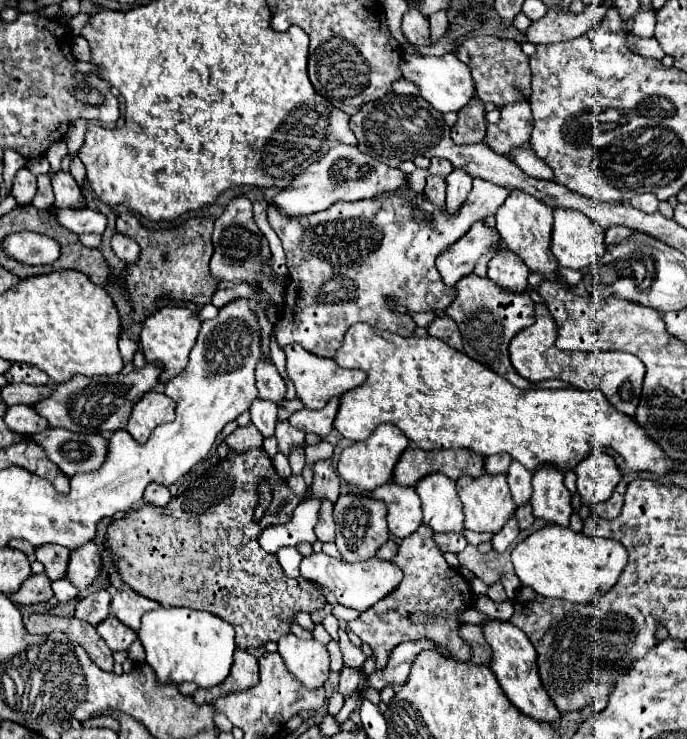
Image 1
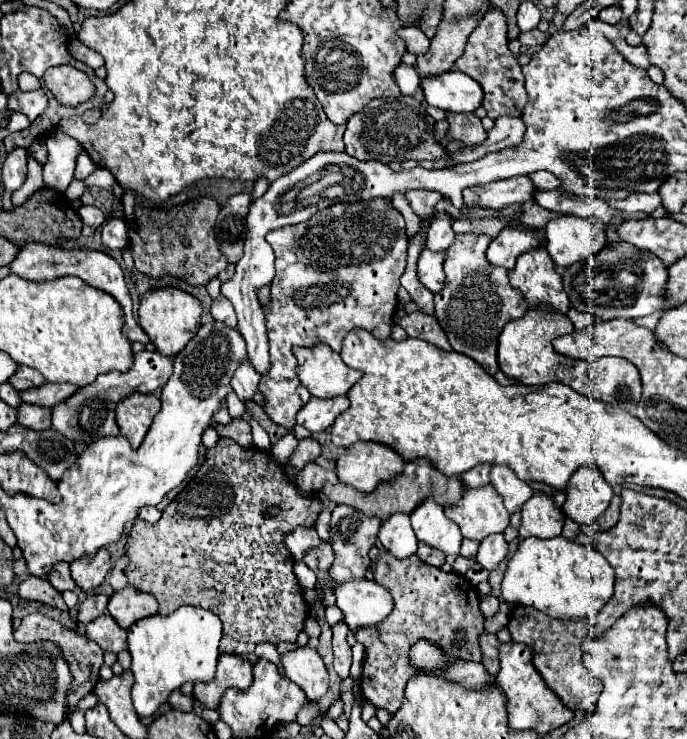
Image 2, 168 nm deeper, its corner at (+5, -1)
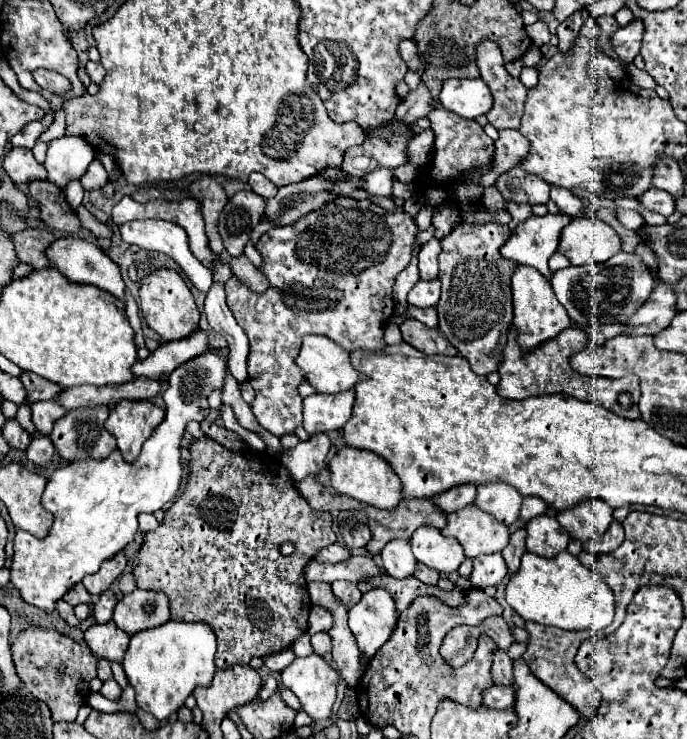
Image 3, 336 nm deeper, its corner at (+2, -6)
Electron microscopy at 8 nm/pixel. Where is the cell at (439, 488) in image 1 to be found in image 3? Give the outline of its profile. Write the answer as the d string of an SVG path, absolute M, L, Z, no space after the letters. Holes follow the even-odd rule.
M420 527L414 531L410 545L416 561L438 571L440 575L456 571L464 561L462 545L458 545L456 539L444 537L438 529L432 527Z

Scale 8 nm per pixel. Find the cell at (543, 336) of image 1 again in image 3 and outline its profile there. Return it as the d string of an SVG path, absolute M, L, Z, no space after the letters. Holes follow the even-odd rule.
M568 327L554 339L542 343L530 353L522 353L516 343L516 331L510 329L508 343L504 351L504 361L500 363L500 383L496 387L498 395L504 399L526 399L534 395L552 395L552 393L564 393L576 399L586 399L592 403L598 403L600 407L624 417L624 419L640 419L640 385L636 375L628 375L624 379L592 379L586 375L578 375L570 367L570 357L578 351L584 351L590 347L590 337L584 329Z

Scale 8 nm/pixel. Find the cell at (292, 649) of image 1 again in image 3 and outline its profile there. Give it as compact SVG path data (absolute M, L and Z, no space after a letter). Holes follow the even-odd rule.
M298 657L280 675L284 687L300 699L302 709L314 721L326 721L332 715L340 675L322 657Z

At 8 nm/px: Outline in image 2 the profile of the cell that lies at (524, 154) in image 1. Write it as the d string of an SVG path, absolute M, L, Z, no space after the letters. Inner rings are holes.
M533 172L533 174L529 174L529 178L533 180L535 188L539 188L539 190L559 188L559 178L555 178L555 174L551 174L551 172Z

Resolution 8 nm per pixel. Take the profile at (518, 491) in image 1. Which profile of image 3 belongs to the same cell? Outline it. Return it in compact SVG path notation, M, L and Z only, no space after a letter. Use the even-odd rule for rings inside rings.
M488 483L486 487L478 487L474 505L496 517L496 521L512 525L520 517L522 495L506 483Z

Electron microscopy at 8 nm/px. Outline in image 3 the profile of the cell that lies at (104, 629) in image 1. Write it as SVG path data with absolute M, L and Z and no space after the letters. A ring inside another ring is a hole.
M114 621L92 625L84 633L84 639L98 659L108 659L108 661L122 661L122 655L130 641L130 637L122 629L118 629Z

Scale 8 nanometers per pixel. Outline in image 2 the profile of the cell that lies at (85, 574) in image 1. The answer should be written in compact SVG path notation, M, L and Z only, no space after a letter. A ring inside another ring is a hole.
M101 548L95 556L91 558L77 558L75 562L71 562L71 576L75 580L75 584L81 590L91 590L95 586L99 586L107 572L109 572L111 564L109 564L109 552L105 548Z

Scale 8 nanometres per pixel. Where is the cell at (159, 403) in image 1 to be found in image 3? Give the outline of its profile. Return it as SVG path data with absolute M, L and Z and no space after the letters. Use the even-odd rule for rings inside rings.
M120 401L110 409L106 431L116 437L124 461L134 463L142 443L164 421L164 409L152 401Z

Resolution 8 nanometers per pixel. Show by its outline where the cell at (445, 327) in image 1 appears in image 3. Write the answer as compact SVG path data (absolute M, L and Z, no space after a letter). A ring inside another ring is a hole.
M408 319L400 325L402 339L414 349L426 355L456 355L456 349L446 341L438 329L430 329L416 319Z

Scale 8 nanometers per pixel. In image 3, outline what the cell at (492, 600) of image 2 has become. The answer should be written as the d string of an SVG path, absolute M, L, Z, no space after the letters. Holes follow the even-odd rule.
M494 617L494 619L486 619L486 623L480 625L482 633L486 633L488 637L494 639L494 643L498 645L498 649L508 651L508 647L514 643L512 641L512 633L510 627L506 625L506 621L502 617Z

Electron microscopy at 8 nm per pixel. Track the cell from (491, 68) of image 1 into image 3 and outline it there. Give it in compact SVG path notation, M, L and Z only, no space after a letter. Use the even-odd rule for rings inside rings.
M482 43L478 49L478 67L482 79L492 89L494 107L486 113L488 123L500 129L518 129L524 115L524 99L528 89L504 69L504 59L494 43Z

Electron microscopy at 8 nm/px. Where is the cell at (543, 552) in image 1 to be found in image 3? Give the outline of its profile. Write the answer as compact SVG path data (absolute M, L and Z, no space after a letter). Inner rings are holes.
M562 551L554 559L542 559L524 553L520 571L506 585L506 603L524 619L552 625L566 631L600 631L614 619L614 595L610 587L592 569L586 569L578 557Z

